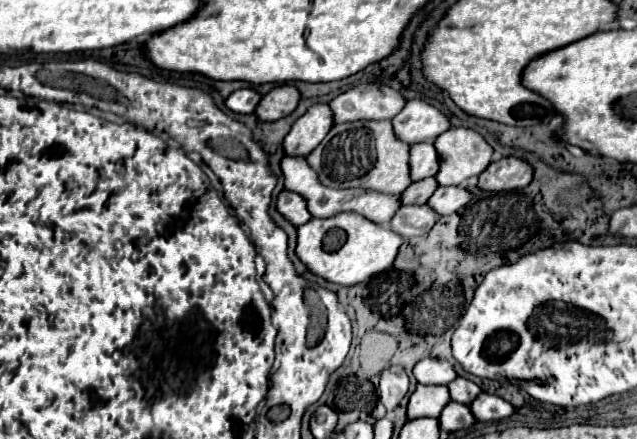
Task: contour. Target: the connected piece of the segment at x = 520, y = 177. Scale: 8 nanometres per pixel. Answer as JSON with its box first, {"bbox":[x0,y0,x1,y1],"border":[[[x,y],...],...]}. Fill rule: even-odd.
{"bbox":[479,156,533,192],"border":[[[517,156],[501,158],[499,162],[491,162],[489,168],[479,176],[479,188],[501,192],[525,188],[533,180],[533,166]]]}

